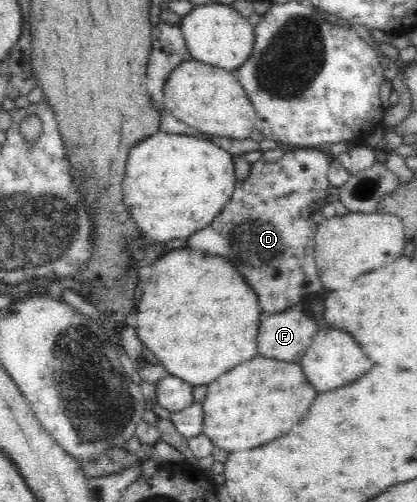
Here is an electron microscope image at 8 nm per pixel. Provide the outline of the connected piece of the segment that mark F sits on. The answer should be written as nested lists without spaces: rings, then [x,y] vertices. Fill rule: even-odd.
[[[294,308],[266,315],[262,313],[257,335],[258,355],[284,363],[300,363],[311,345],[317,324],[302,309]]]

